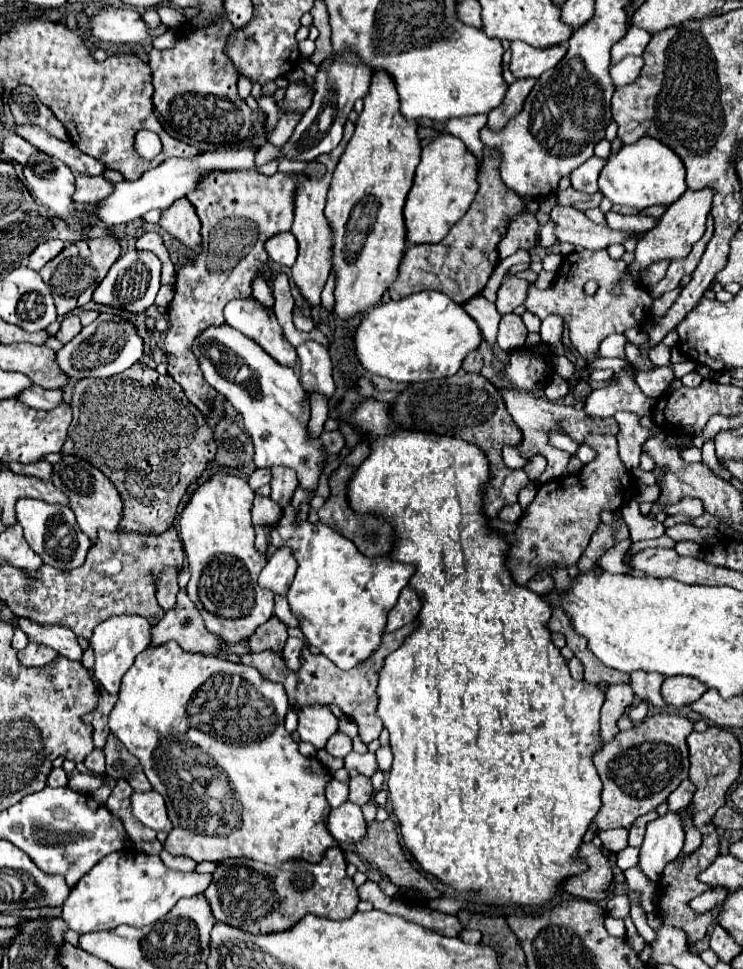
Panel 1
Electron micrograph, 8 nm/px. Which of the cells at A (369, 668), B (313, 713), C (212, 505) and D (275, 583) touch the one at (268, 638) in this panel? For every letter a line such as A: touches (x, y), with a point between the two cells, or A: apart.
A: touches (267, 650)
B: apart
C: touches (256, 629)
D: apart

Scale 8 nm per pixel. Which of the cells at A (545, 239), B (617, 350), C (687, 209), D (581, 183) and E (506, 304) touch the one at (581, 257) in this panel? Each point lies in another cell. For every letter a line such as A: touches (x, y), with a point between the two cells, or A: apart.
A: apart
B: touches (603, 339)
C: touches (631, 275)
D: apart
E: touches (526, 293)

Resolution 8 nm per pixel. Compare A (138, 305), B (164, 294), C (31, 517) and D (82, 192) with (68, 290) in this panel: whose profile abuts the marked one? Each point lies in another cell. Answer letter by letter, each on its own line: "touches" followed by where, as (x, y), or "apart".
A: touches (104, 278)
B: apart
C: apart
D: apart

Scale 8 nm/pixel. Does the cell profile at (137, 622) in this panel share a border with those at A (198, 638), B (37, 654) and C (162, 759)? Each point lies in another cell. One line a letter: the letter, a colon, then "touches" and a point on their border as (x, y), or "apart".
A: touches (151, 635)
B: apart
C: touches (129, 668)

